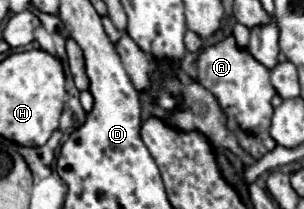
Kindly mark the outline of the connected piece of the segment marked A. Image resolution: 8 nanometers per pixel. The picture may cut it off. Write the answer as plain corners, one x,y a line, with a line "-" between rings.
232,34
200,50
198,82
220,102
220,108
226,114
226,126
236,136
242,150
246,150
254,160
260,160
276,148
276,140
270,136
270,120
274,114
270,100
276,94
270,84
270,70
260,64
248,48
240,48

